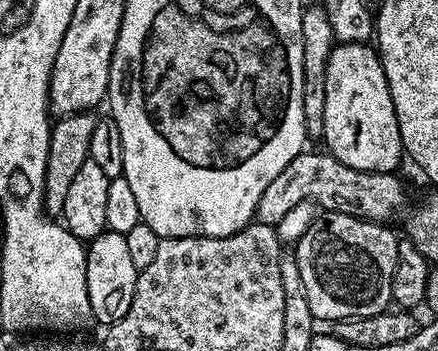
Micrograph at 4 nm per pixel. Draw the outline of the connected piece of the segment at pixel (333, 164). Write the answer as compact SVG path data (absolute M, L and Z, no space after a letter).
M304 152L298 154L289 164L285 164L285 168L281 168L281 172L277 172L277 177L269 183L269 188L261 192L254 221L266 226L282 227L287 213L297 209L302 202L316 202L320 206L318 209L323 212L332 210L380 224L390 223L394 214L404 213L408 205L407 190L398 178L398 173L382 174L349 168L349 164L341 164L341 160L334 158L330 152L322 153Z

